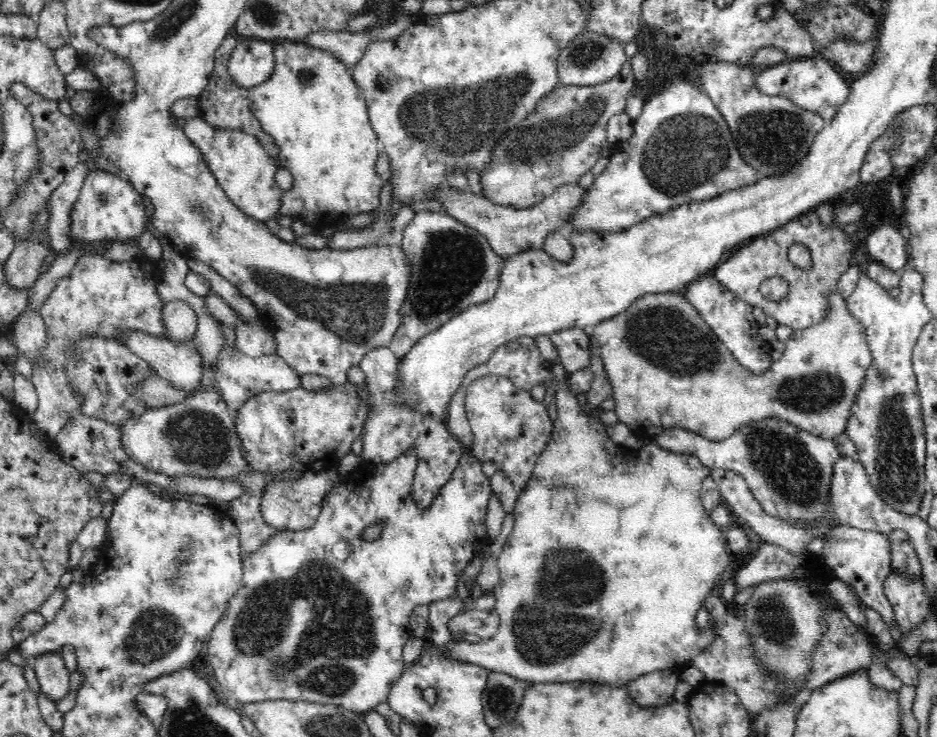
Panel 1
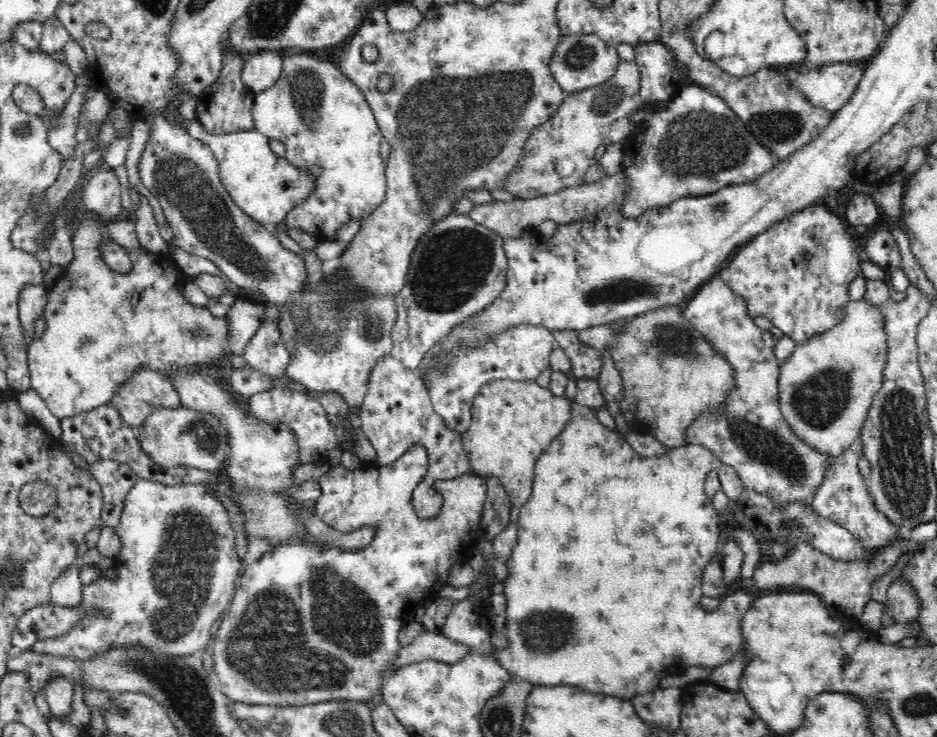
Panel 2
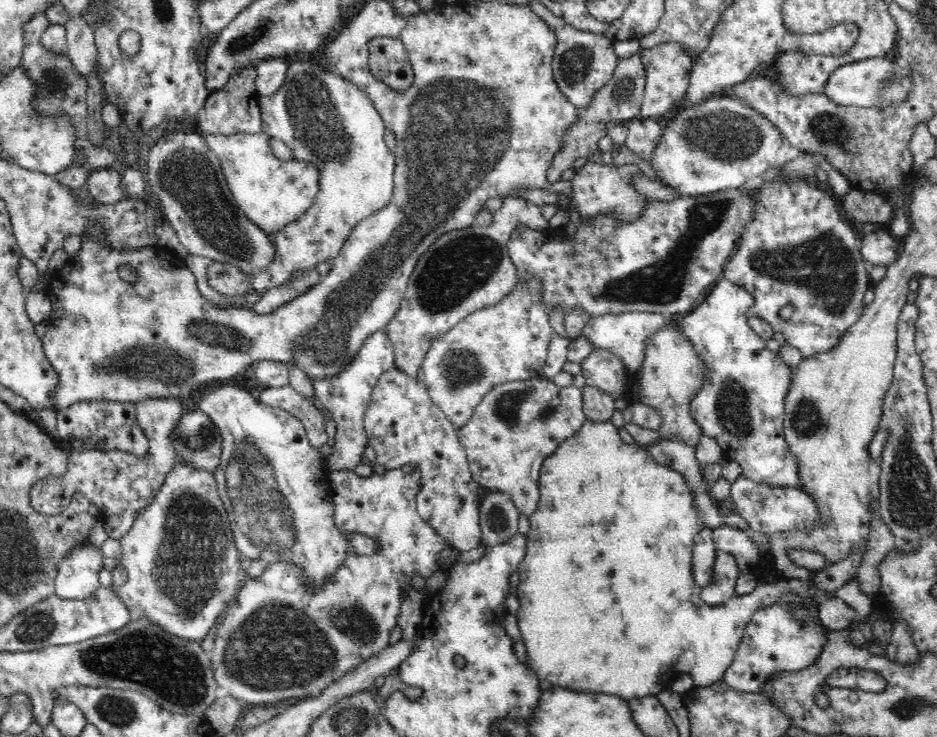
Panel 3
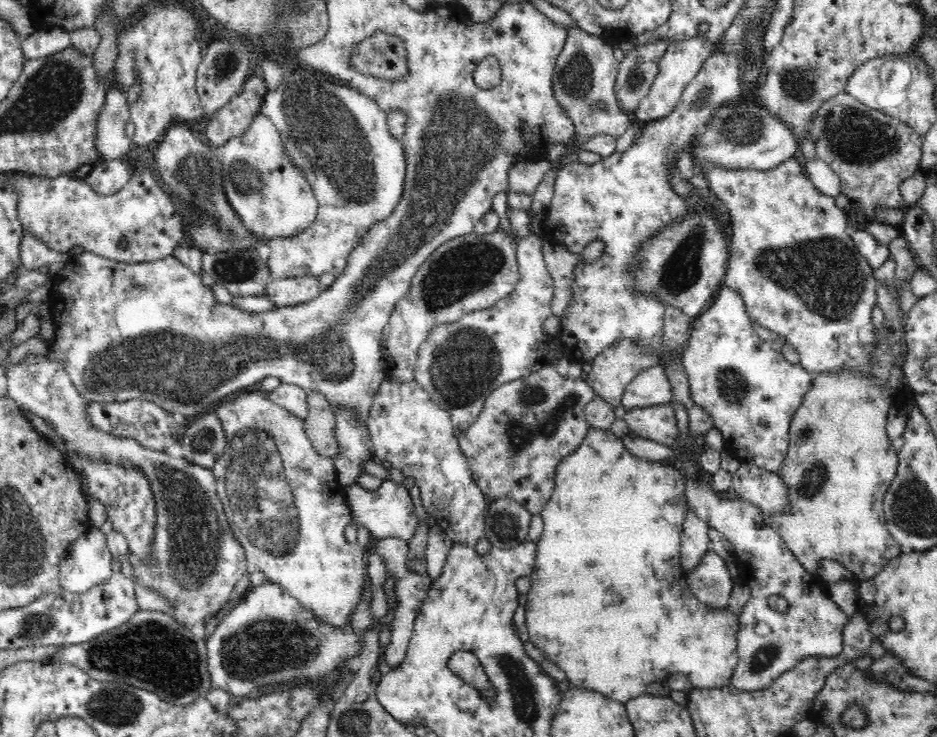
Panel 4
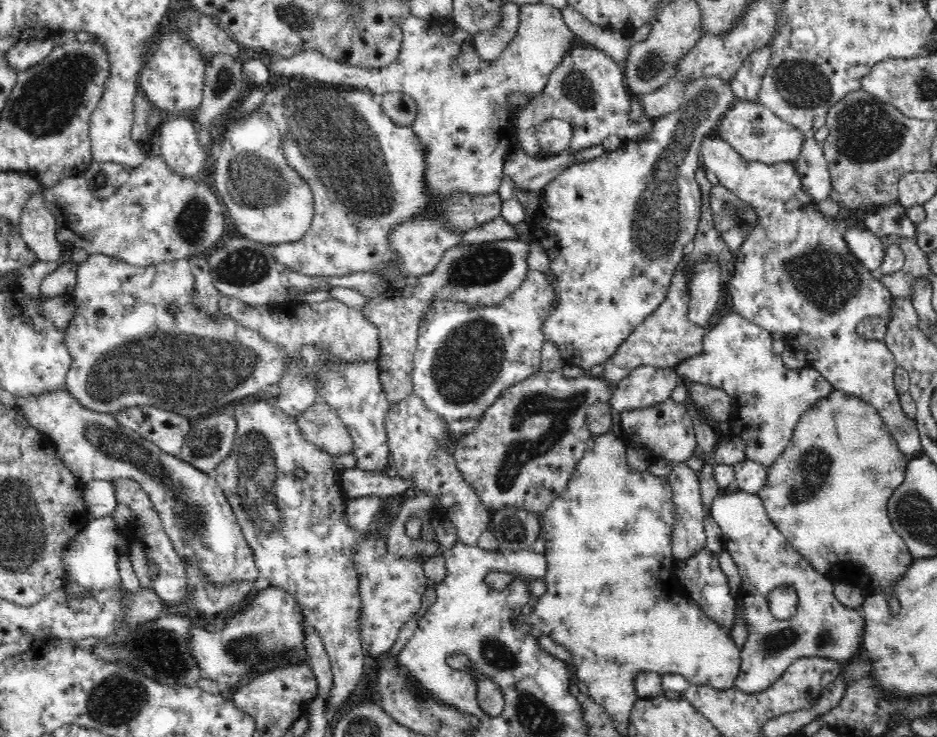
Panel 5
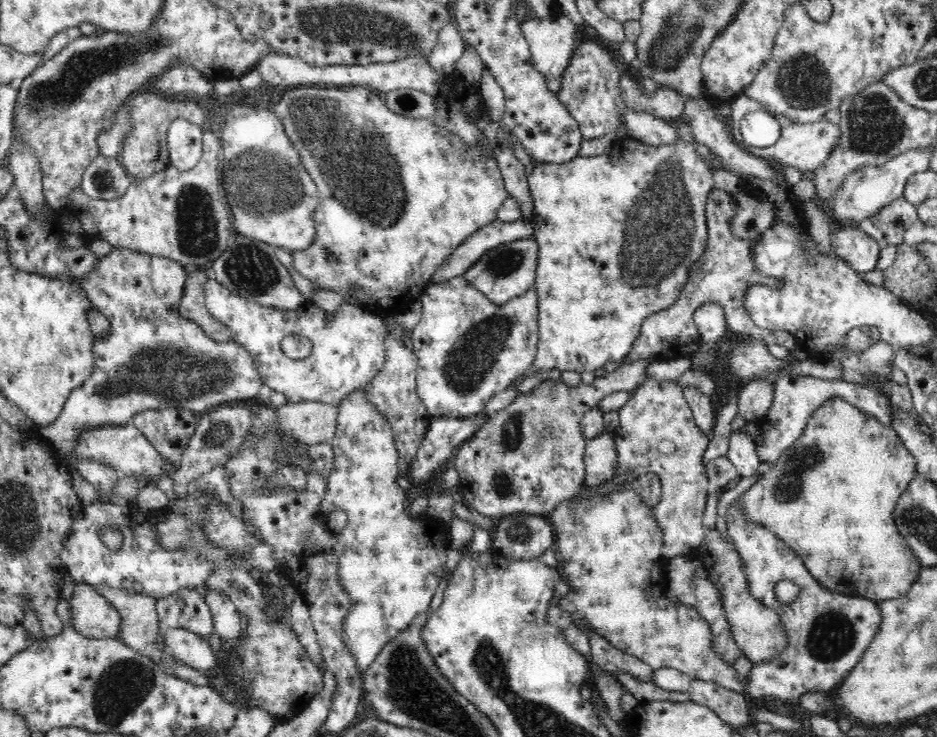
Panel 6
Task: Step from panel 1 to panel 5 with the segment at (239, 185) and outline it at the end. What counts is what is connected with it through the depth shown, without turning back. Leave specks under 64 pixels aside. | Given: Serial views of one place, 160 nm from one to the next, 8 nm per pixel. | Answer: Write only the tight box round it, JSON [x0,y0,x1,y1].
[214,110,315,246]

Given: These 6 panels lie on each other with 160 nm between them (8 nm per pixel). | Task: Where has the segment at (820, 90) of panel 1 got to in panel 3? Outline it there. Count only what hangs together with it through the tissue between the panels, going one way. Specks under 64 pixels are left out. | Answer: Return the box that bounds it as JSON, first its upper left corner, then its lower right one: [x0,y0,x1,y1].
[823,56,911,108]

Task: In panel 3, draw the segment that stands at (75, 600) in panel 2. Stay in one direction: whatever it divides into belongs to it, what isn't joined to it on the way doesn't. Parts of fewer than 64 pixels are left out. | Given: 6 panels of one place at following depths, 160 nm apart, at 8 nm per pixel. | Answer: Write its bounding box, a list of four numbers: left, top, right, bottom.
[55,542,104,600]

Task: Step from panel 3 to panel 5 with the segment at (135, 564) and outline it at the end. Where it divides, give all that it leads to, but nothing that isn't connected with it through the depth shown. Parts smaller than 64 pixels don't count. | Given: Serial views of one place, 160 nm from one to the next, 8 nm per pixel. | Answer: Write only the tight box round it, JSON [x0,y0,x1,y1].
[15,386,261,586]

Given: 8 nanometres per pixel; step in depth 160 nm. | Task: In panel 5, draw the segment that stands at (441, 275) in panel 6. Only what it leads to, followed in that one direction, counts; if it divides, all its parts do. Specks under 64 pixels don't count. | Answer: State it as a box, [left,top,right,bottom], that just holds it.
[462,214,517,246]

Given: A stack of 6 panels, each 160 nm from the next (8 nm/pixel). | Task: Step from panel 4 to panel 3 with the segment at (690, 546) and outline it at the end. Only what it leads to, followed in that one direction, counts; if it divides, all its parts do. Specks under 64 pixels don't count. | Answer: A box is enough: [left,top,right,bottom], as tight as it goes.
[692,526,716,588]

